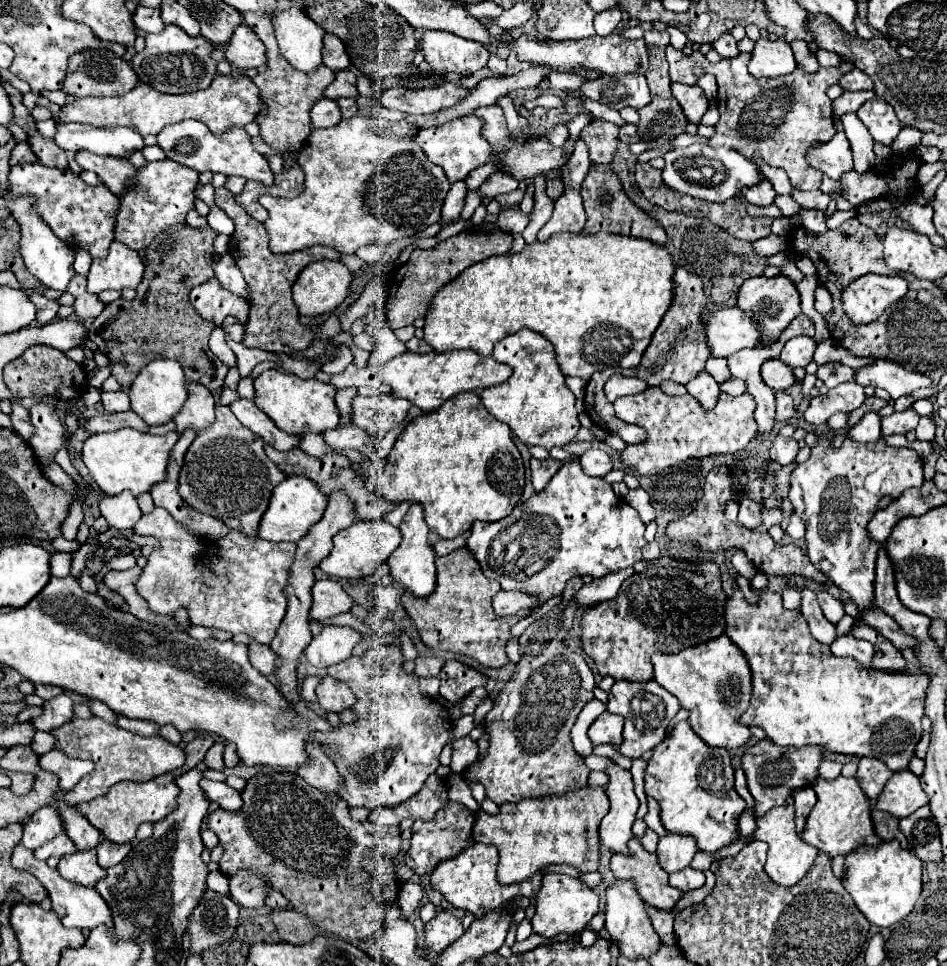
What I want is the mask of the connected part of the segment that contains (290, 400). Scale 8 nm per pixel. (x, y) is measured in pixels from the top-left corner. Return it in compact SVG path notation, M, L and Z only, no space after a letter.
M266 370L254 380L254 404L284 432L294 436L304 436L310 432L326 432L338 426L338 410L334 404L334 388L322 384L316 378L302 380L298 376L288 376L286 372Z

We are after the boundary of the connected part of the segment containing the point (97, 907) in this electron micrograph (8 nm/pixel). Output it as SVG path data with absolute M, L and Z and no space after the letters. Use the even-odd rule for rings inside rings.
M18 844L16 850L14 850L14 854L12 854L12 866L16 870L26 870L26 872L34 874L40 880L40 884L48 890L48 896L52 900L52 910L58 914L60 922L66 928L80 928L80 930L88 928L88 930L92 930L92 928L96 928L100 924L106 924L108 930L110 930L110 934L112 934L114 924L112 924L110 908L108 908L108 904L102 900L102 896L94 888L80 888L80 886L64 880L58 870L52 870L52 868L48 868L46 862L36 860L34 854L28 852L28 848L24 848L22 844Z

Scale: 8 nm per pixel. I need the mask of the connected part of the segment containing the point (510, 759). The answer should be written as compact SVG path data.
M578 576L568 580L562 592L562 608L556 610L554 606L520 636L520 662L508 684L494 698L494 708L484 718L484 732L490 740L488 750L462 774L468 782L480 782L486 788L486 798L498 806L524 798L552 796L588 784L590 770L572 746L570 728L584 704L594 698L592 688L596 680L580 654L562 654L574 612L578 610L572 608L574 598L582 584Z

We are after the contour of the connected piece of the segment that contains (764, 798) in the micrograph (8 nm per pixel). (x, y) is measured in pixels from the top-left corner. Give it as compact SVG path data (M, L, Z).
M760 740L758 744L748 746L742 756L742 768L748 778L748 790L756 800L756 816L762 816L772 808L782 806L794 790L810 786L818 778L820 762L822 748L780 748L770 740Z

